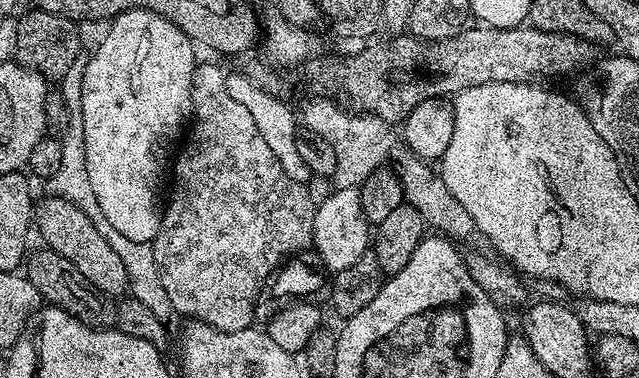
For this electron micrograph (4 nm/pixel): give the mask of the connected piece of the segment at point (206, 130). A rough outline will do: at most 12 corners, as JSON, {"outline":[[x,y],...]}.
{"outline":[[196,63],[151,245],[174,313],[254,323],[317,204]]}

